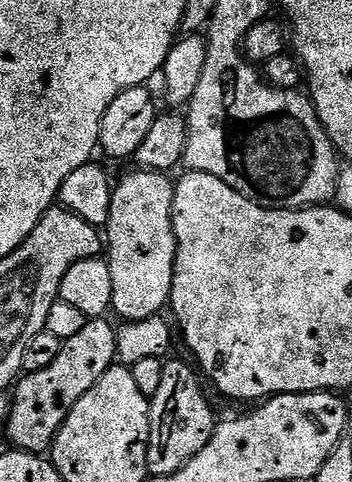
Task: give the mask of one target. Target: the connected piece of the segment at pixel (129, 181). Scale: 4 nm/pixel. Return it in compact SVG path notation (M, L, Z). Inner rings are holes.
M136 168L133 171L133 174L126 175L121 182L115 183L110 200L110 220L106 227L106 261L110 268L110 280L114 283L112 310L124 322L155 318L163 311L160 310L163 306L165 309L169 305L176 263L176 237L172 223L176 188L173 179L158 170Z

